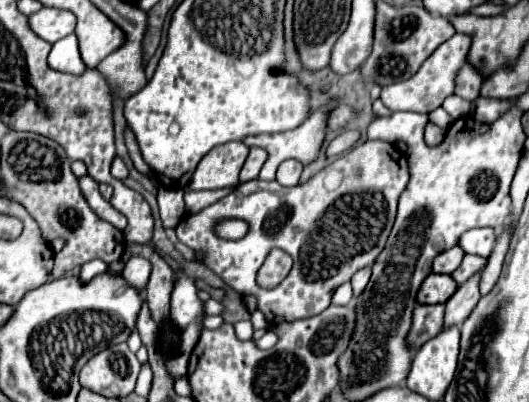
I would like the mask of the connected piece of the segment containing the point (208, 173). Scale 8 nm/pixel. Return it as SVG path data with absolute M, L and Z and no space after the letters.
M231 141L226 145L216 145L210 153L206 153L206 157L202 157L186 189L202 191L238 185L238 173L248 153L249 148L242 142Z

